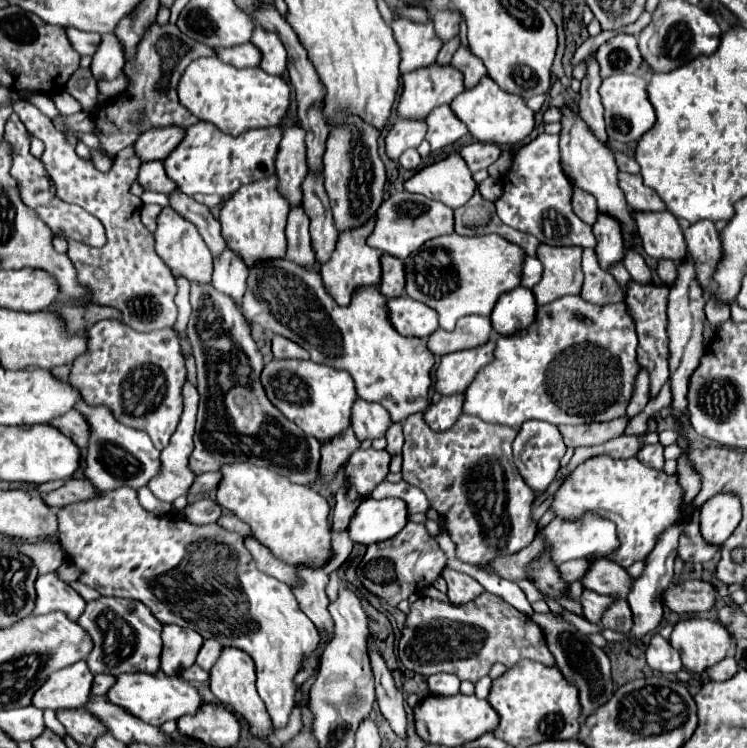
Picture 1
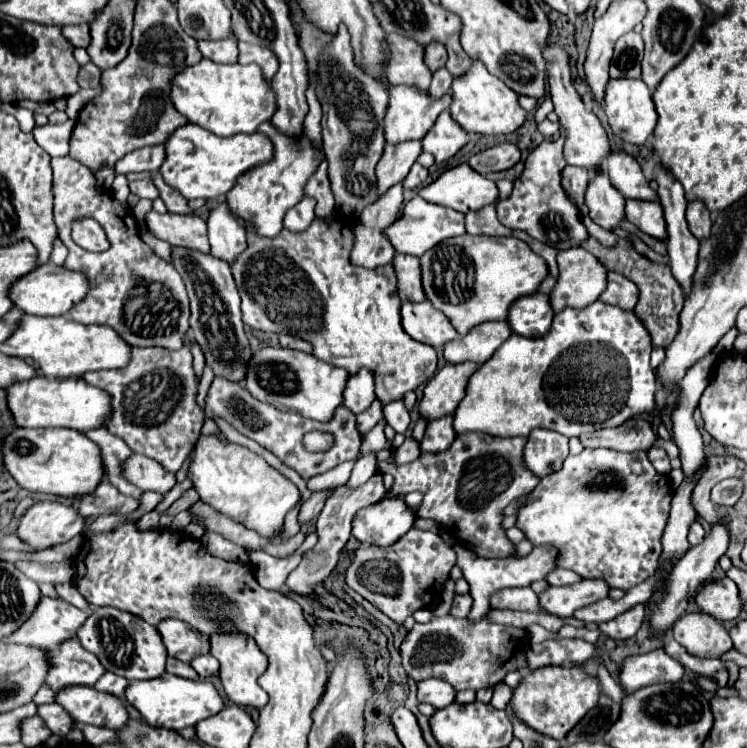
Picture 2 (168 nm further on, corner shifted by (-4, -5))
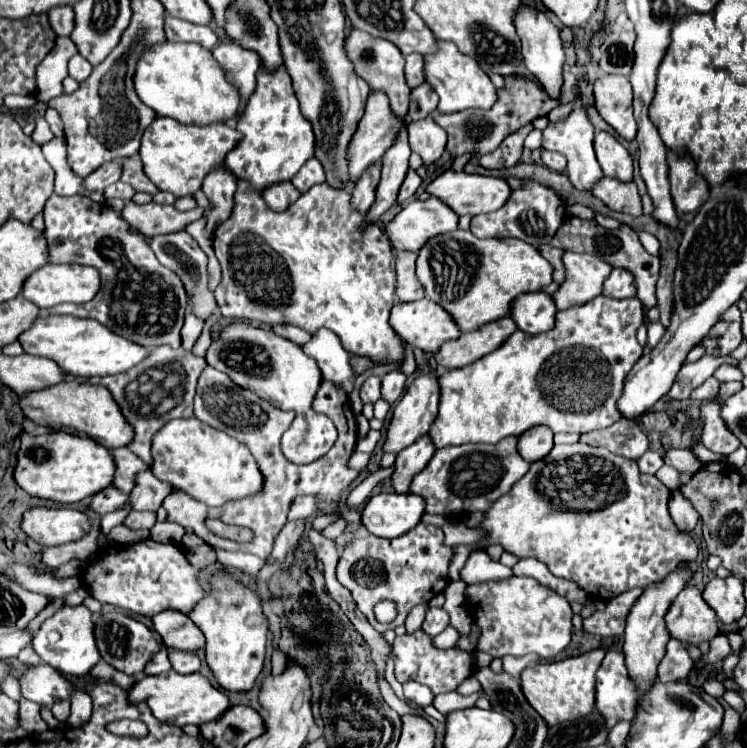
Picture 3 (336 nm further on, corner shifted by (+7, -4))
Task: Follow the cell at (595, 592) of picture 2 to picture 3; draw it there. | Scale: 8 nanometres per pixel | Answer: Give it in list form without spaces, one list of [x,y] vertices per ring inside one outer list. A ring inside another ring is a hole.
[[[510,576],[504,580],[488,580],[478,582],[472,586],[466,586],[466,606],[472,614],[474,624],[480,630],[476,650],[490,654],[492,658],[502,658],[506,654],[510,656],[526,656],[536,654],[540,660],[552,660],[558,652],[562,652],[570,644],[572,634],[572,610],[566,598],[556,594],[554,590],[542,586],[534,578],[528,576]]]

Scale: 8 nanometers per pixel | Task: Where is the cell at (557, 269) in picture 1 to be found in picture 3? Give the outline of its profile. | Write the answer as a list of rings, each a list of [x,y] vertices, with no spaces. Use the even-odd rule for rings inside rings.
[[[564,254],[566,282],[554,292],[554,302],[558,310],[568,310],[572,306],[582,306],[592,298],[602,294],[604,280],[610,276],[612,266],[592,254]]]

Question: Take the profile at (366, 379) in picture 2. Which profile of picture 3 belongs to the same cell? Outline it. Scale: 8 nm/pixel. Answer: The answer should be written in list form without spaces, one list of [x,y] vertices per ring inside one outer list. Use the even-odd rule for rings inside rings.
[[[320,328],[312,334],[310,342],[306,342],[302,346],[302,350],[316,360],[320,372],[322,372],[322,378],[328,378],[332,382],[340,382],[340,386],[344,386],[344,390],[352,392],[352,368],[348,364],[348,352],[344,350],[340,338],[326,330],[326,328]]]

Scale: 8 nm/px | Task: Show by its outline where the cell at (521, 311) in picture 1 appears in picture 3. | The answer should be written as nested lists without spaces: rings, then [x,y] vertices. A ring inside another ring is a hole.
[[[520,294],[516,302],[512,304],[512,318],[518,326],[518,330],[528,334],[542,334],[554,328],[554,316],[556,316],[556,304],[550,294]]]

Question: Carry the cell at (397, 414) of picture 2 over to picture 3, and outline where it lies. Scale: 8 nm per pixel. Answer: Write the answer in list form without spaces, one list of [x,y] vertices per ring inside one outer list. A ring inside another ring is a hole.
[[[394,370],[394,372],[386,374],[382,378],[382,398],[388,400],[390,404],[394,404],[402,396],[402,390],[404,390],[406,380],[408,380],[408,376],[402,374],[400,370]]]

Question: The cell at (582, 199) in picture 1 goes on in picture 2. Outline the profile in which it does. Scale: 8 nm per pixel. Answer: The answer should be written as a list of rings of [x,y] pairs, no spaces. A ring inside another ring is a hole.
[[[579,167],[563,169],[563,189],[573,205],[577,207],[585,205],[585,191],[587,191],[589,179],[591,175],[587,175],[587,171],[579,171]]]

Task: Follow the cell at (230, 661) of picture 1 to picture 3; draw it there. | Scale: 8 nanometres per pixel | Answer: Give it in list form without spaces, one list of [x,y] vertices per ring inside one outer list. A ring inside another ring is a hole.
[[[216,570],[210,576],[210,590],[188,616],[206,636],[206,662],[218,684],[234,692],[250,690],[262,672],[268,634],[268,618],[262,612],[260,598],[226,570]]]

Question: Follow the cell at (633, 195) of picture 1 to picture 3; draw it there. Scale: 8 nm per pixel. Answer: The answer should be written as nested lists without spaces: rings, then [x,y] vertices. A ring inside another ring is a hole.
[[[596,132],[594,152],[604,176],[630,182],[632,180],[632,158],[628,150],[608,132]]]

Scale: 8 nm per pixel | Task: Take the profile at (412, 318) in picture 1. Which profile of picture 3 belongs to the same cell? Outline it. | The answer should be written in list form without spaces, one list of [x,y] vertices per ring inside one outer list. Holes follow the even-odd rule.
[[[428,298],[398,302],[390,312],[390,326],[404,342],[426,352],[438,352],[444,342],[462,334],[452,316]]]

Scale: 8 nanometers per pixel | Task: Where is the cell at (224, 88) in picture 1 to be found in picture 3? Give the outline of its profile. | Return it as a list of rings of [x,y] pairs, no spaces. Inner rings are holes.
[[[160,42],[150,46],[136,62],[134,88],[138,98],[158,116],[174,118],[182,124],[212,124],[232,120],[238,112],[240,96],[228,86],[224,72],[216,66],[212,52],[194,42]]]

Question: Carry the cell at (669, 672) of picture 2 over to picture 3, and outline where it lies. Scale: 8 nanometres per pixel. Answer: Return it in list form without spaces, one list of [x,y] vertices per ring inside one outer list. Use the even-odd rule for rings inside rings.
[[[608,650],[596,674],[596,710],[604,718],[604,728],[610,730],[620,720],[632,720],[636,714],[636,700],[636,692],[632,692],[632,684],[628,682],[628,670],[624,670],[624,654]]]

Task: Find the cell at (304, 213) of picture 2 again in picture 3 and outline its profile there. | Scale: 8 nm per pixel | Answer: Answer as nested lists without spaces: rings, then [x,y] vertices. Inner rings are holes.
[[[292,182],[272,184],[272,186],[264,188],[260,194],[262,194],[264,202],[268,204],[268,208],[272,208],[272,210],[276,210],[276,212],[286,210],[286,208],[300,196],[300,192],[292,186]]]

